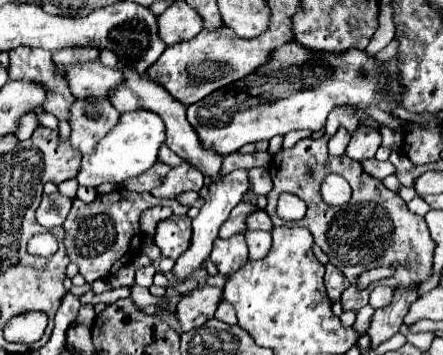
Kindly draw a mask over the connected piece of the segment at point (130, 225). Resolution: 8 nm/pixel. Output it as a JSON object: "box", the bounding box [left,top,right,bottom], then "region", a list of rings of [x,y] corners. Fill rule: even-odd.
{"box":[63,189,189,283],"region":[[[115,189],[113,193],[99,195],[93,203],[83,203],[79,199],[73,201],[73,207],[63,223],[65,227],[65,247],[67,255],[73,263],[79,265],[79,273],[87,283],[97,279],[107,279],[125,263],[131,263],[141,251],[141,229],[139,217],[143,211],[165,205],[171,207],[174,215],[185,215],[189,206],[181,205],[175,199],[155,199],[151,193],[135,193],[127,189]]]}

